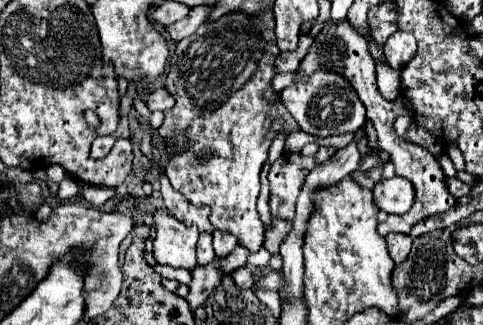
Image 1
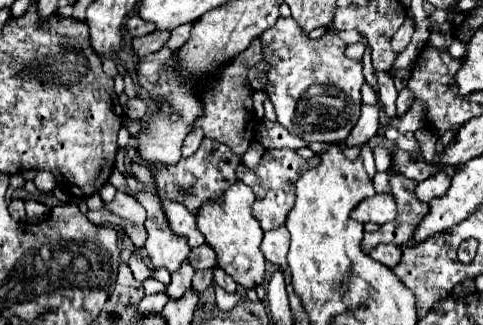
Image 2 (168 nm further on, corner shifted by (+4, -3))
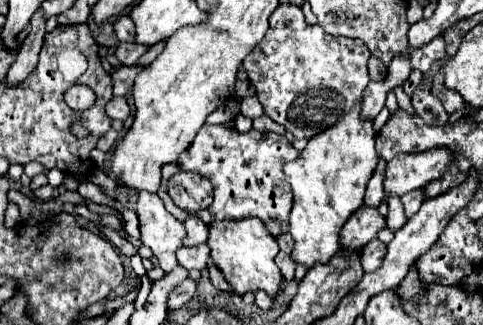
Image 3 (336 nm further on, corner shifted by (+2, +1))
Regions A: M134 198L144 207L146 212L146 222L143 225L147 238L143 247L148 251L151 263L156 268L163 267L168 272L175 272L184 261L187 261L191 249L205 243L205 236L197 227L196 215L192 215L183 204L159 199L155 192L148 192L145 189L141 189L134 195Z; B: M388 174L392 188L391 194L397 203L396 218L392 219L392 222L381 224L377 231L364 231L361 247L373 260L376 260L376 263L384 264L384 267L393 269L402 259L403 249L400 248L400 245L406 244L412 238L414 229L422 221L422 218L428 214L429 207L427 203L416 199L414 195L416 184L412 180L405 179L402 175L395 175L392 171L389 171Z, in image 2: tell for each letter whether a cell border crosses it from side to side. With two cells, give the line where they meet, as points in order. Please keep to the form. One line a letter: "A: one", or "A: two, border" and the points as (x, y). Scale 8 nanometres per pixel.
A: two, border (161, 199), (160, 204), (168, 225), (186, 241), (190, 249)
B: two, border (399, 245), (395, 243), (380, 243), (367, 253)

